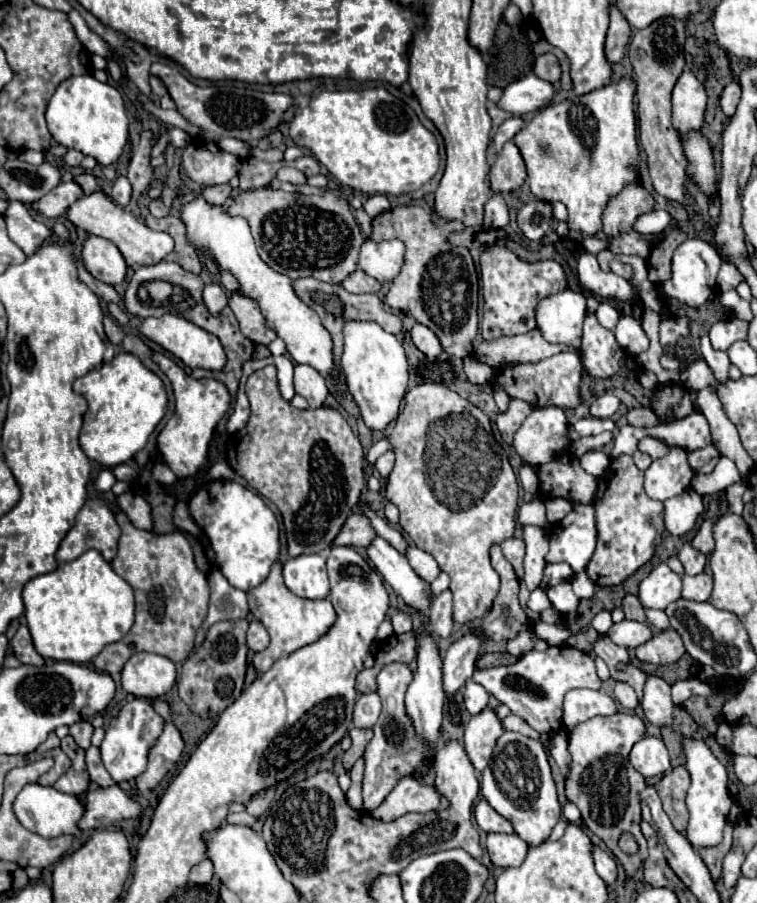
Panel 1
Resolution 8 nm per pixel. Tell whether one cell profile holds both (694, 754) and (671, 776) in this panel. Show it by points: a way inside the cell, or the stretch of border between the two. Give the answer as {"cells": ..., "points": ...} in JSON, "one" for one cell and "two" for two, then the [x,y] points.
{"cells":"two","points":[[684,766],[690,775],[689,790],[686,794],[686,806],[687,811],[689,812],[690,820],[688,820],[688,825],[684,833]]}

